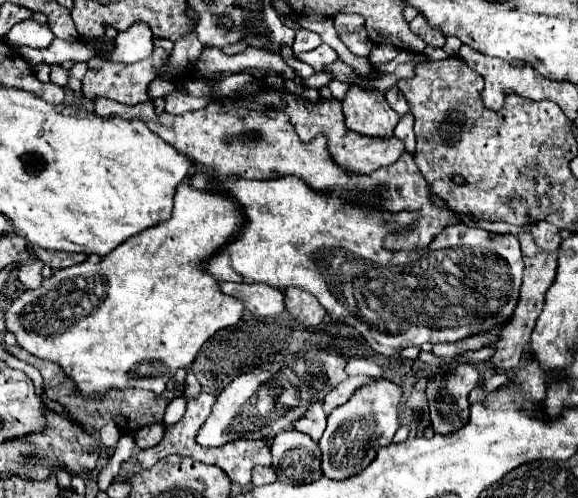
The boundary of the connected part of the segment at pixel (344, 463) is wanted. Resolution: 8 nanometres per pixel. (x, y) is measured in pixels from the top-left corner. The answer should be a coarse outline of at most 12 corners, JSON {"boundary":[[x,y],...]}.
{"boundary":[[378,377],[328,415],[322,471],[346,479],[400,429],[402,389]]}

